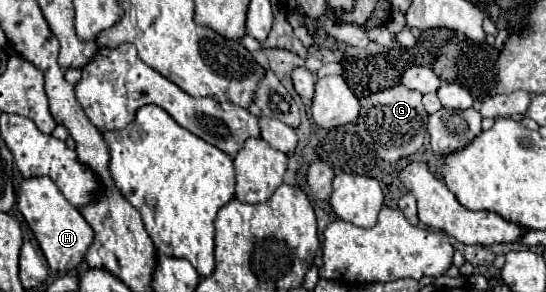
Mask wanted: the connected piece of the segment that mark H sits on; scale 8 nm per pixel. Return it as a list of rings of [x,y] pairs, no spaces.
[[[50,177],[24,179],[18,193],[18,209],[28,221],[30,229],[34,231],[34,237],[40,243],[40,249],[50,269],[58,271],[60,275],[74,273],[84,261],[84,255],[94,241],[94,231],[80,215],[80,211],[66,201],[66,197],[60,193],[54,181]]]

